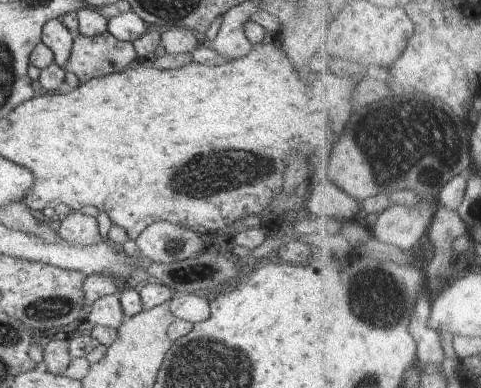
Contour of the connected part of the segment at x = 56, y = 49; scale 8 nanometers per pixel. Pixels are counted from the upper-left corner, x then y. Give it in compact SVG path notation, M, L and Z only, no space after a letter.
M51 18L42 31L41 42L55 56L55 64L63 67L70 58L73 36L58 18Z

